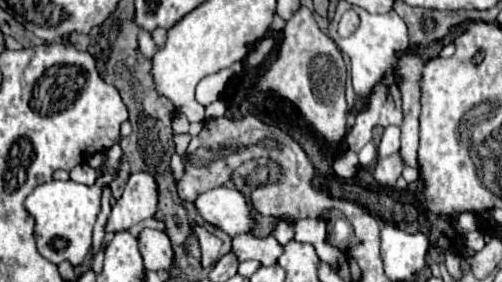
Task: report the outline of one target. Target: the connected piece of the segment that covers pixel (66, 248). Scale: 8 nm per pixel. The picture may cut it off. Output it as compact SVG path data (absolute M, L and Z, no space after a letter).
M114 144L108 150L108 162L106 162L106 174L102 178L98 178L94 182L94 186L84 186L78 182L48 182L38 186L24 202L26 210L36 218L36 228L34 228L34 236L36 236L36 246L38 252L50 260L52 264L60 264L60 262L70 262L72 266L80 266L84 262L84 258L88 256L90 248L92 248L92 228L96 222L96 216L100 212L100 188L104 184L108 184L116 172L118 160L122 158L122 150L118 148L118 144Z

